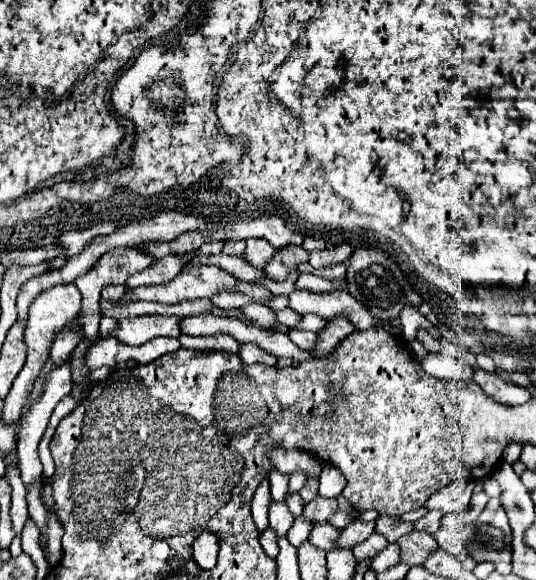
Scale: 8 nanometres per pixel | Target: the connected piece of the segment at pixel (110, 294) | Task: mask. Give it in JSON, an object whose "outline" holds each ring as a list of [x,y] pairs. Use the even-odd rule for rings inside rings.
{"outline":[[[105,286],[101,296],[103,296],[103,300],[111,300],[113,302],[113,300],[119,300],[125,292],[127,292],[125,286]]]}

